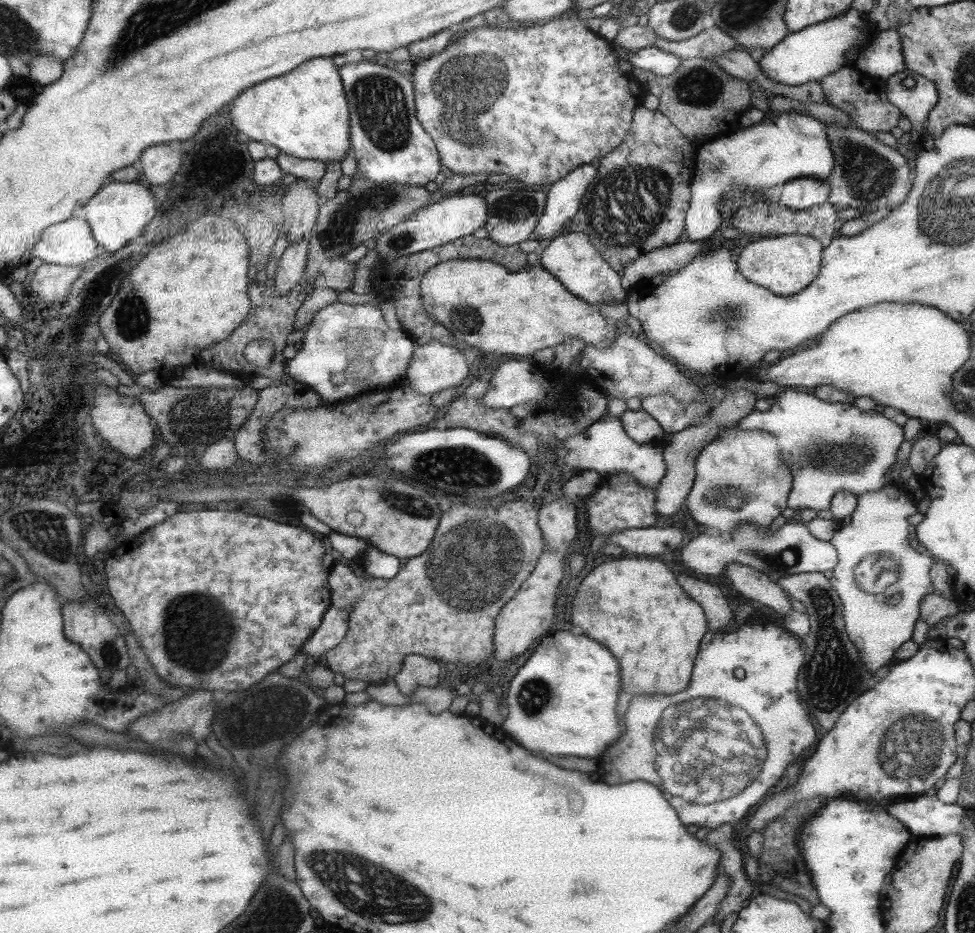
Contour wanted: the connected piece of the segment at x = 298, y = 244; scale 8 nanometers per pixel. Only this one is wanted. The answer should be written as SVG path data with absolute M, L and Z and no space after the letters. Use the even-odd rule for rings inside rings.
M306 239L289 243L277 262L276 276L273 276L279 296L285 296L291 288L294 288L302 280L305 264L308 256L308 244Z

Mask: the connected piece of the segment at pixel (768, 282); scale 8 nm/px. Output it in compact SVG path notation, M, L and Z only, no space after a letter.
M785 234L751 242L736 257L739 258L738 272L743 278L769 290L771 294L787 297L806 289L818 277L822 270L821 254L818 239L801 234Z

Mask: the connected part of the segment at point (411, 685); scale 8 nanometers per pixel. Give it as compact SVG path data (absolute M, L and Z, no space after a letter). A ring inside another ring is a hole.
M407 655L402 668L392 678L401 694L410 696L418 686L435 687L440 684L441 665L419 655Z

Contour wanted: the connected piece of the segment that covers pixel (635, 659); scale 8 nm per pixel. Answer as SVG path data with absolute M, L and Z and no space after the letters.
M645 557L619 558L599 564L581 580L573 600L577 602L571 604L571 624L579 626L587 638L603 642L603 646L607 646L607 650L611 650L611 654L619 658L619 666L623 666L623 692L670 695L689 685L699 640L707 632L707 620L703 618L703 612L697 602L693 602L679 588L673 578L673 572L669 572L661 561Z

